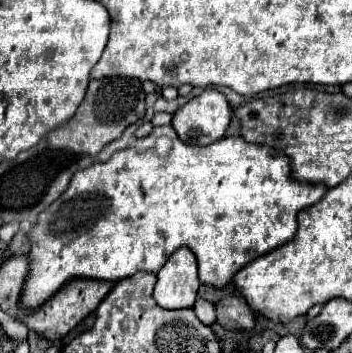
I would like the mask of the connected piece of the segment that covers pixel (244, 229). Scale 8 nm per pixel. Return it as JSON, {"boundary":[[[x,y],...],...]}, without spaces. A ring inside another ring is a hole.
{"boundary":[[[154,127],[148,137],[136,139],[136,145],[114,153],[104,163],[78,171],[68,191],[42,211],[38,223],[30,229],[30,273],[22,293],[22,307],[40,307],[66,281],[76,277],[120,281],[136,271],[156,273],[180,247],[188,247],[196,255],[202,285],[226,287],[234,283],[234,275],[250,261],[294,239],[296,213],[318,203],[326,191],[324,183],[298,183],[290,175],[286,155],[272,147],[248,143],[242,137],[224,137],[206,147],[186,145],[172,127]]]}

